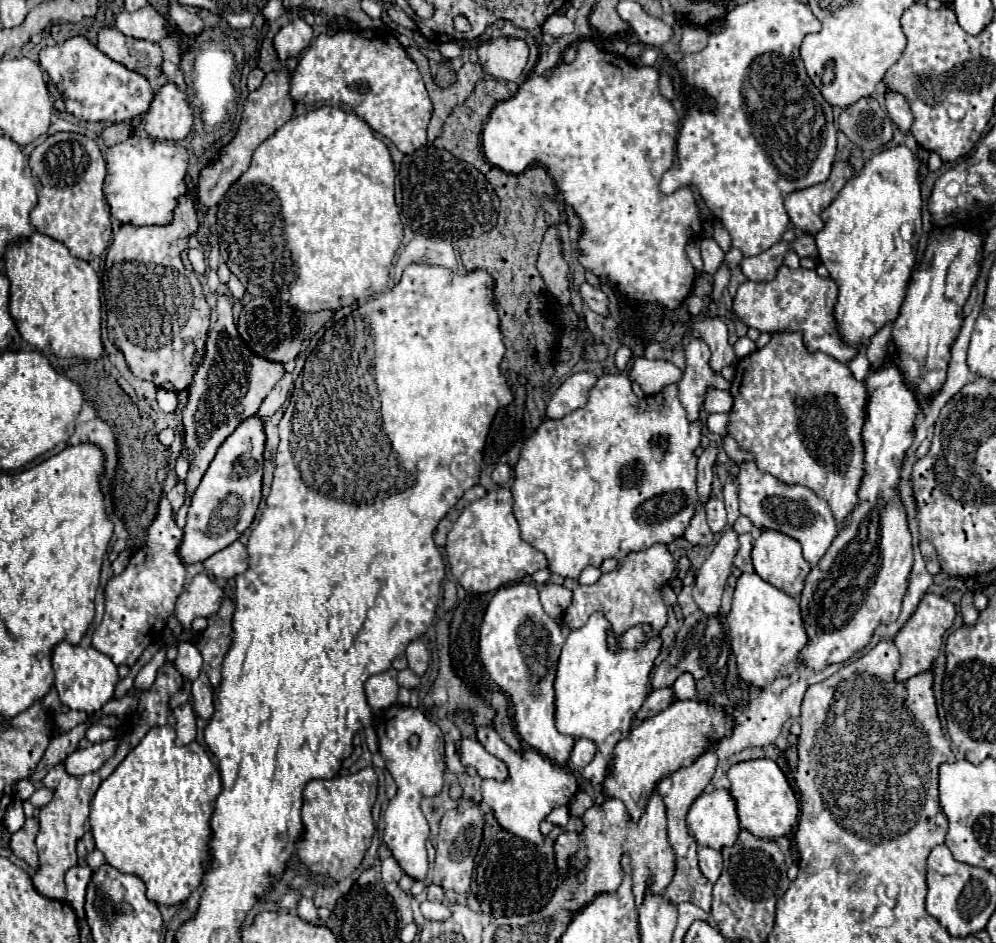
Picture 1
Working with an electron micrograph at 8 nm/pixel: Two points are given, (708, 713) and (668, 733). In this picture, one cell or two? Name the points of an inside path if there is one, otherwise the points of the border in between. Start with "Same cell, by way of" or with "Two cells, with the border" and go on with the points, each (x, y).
Same cell, by way of (701, 728)

